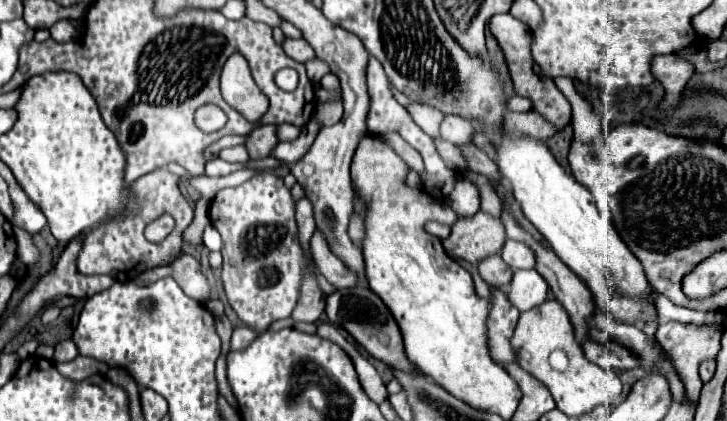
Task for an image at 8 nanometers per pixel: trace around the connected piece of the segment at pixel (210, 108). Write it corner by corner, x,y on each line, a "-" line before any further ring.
203,104
195,112
195,124
203,132
217,132
225,126
225,122
227,122
225,112
215,104

